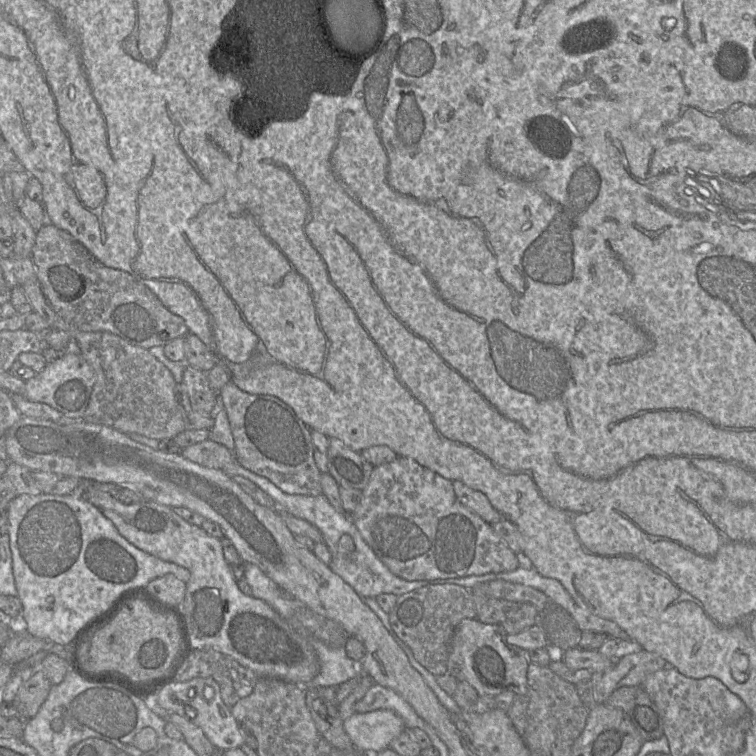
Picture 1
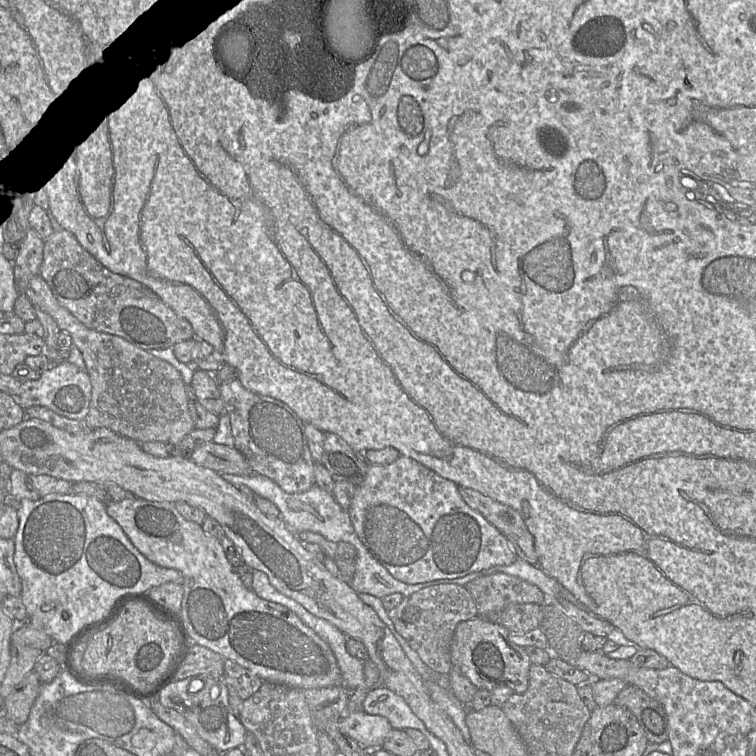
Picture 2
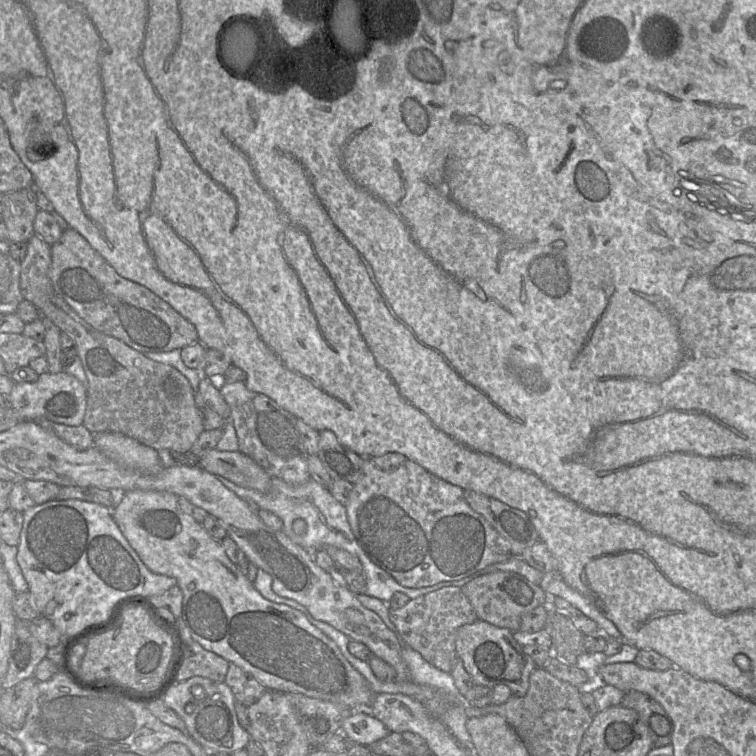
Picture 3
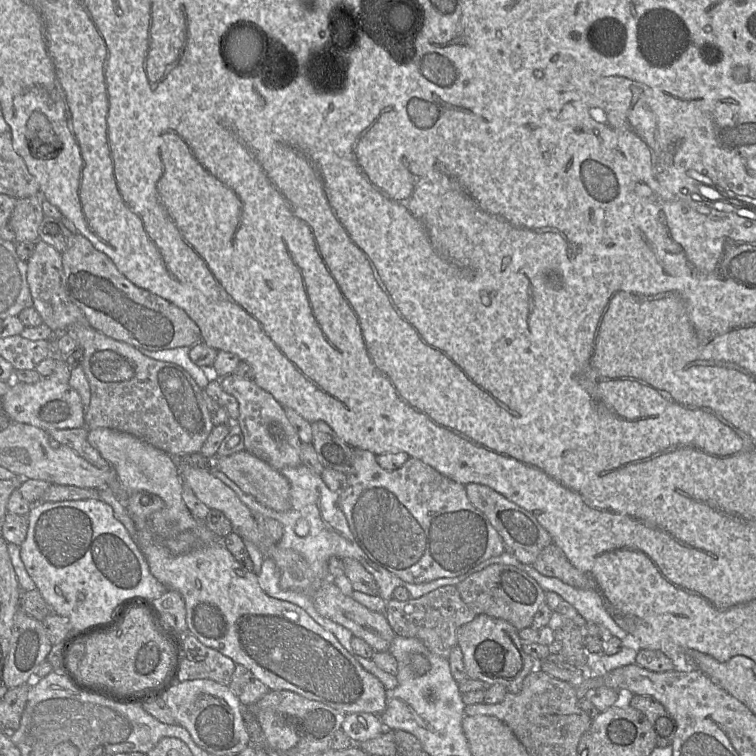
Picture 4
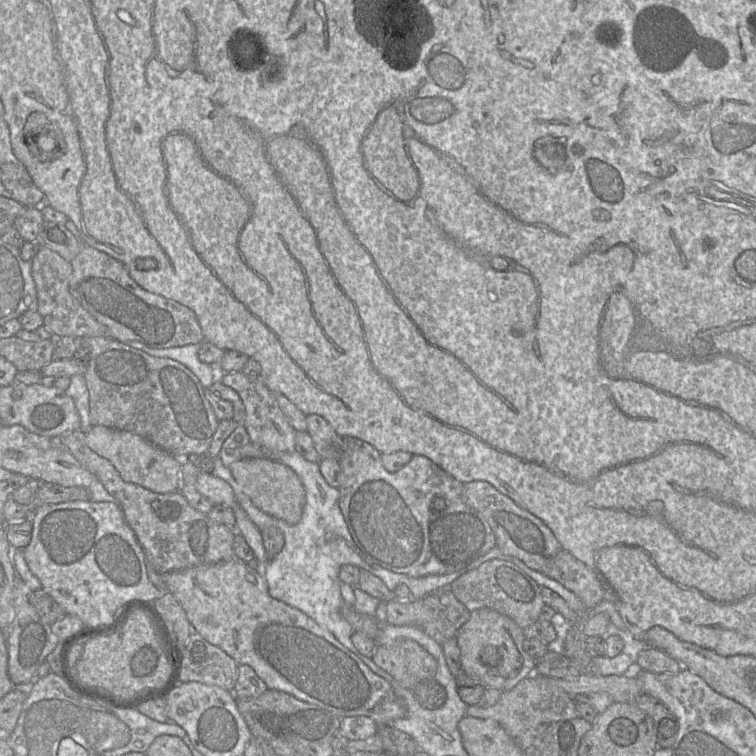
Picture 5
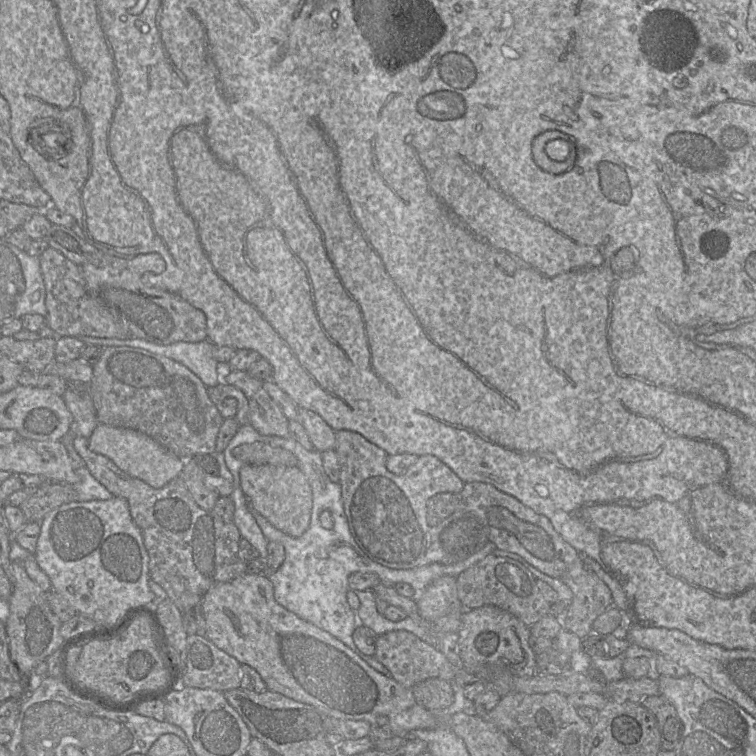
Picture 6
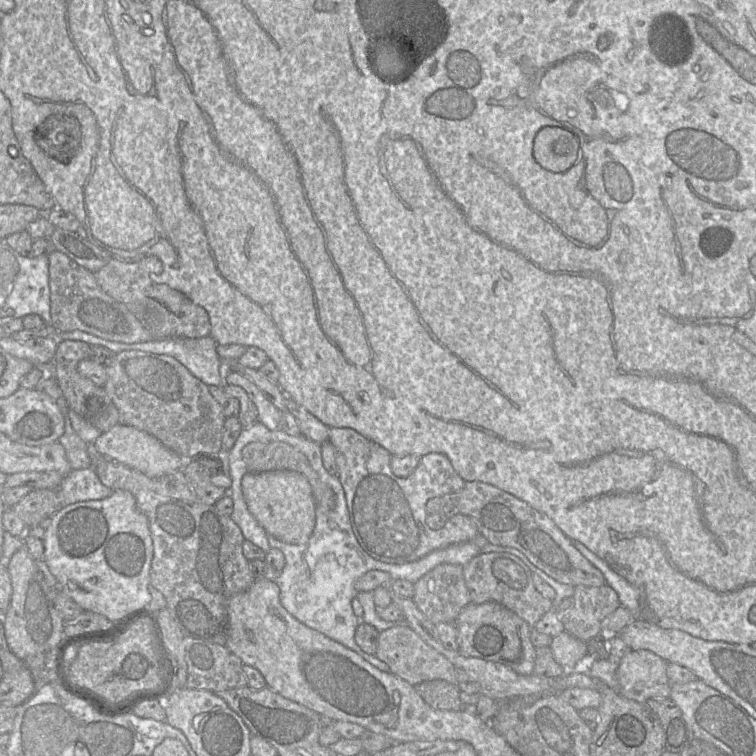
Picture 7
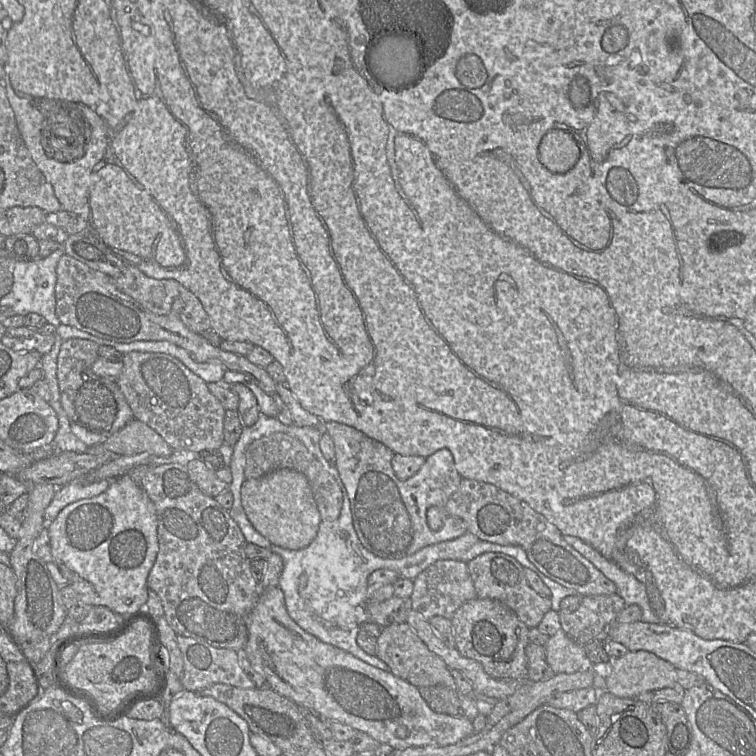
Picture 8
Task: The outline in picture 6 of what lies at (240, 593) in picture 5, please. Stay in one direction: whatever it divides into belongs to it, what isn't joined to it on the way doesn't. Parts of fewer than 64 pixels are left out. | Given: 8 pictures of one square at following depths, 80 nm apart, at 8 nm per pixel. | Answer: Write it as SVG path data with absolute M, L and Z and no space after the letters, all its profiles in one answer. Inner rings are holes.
M246 573L229 582L216 584L205 593L201 606L205 637L241 665L255 669L268 690L312 705L332 718L364 720L371 726L388 728L403 738L409 737L413 730L437 726L435 715L416 702L411 689L402 686L391 676L379 673L339 639L280 605L275 600L269 577Z

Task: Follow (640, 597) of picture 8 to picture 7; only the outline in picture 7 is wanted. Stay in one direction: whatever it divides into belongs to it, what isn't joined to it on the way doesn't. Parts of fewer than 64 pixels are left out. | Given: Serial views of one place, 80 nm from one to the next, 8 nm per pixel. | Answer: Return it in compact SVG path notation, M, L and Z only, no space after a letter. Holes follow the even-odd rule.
M571 540L574 547L601 573L604 575L606 584L613 588L618 594L620 603L628 609L637 620L640 617L639 594L637 590L622 576L613 571L610 566L584 544Z

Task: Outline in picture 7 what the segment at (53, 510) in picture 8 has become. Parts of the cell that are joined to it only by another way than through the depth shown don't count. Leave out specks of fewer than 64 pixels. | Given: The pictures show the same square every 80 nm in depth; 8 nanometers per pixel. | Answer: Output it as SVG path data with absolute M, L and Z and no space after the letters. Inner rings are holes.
M92 467L72 470L64 477L58 488L60 507L91 501L102 500L112 494L112 490L105 486Z

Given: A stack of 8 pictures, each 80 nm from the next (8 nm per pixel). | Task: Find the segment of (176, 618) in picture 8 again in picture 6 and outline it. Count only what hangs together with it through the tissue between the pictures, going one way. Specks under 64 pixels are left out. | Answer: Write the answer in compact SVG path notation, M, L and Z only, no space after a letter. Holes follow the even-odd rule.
M81 435L76 436L74 448L95 479L113 496L127 500L131 517L141 530L149 555L149 577L165 590L167 597L178 608L187 634L205 637L205 621L201 606L203 596L216 584L229 582L247 573L247 562L241 559L239 554L239 541L242 536L236 525L233 521L223 520L212 510L207 511L199 507L187 489L181 474L164 487L156 489L128 475L108 457L91 451L87 438Z

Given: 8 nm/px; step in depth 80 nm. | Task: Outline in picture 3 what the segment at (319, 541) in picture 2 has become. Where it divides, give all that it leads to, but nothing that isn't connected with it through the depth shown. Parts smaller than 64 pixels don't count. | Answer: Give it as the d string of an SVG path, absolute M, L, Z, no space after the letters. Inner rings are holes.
M328 545L322 548L330 555L335 567L345 578L347 588L354 594L365 594L366 578L359 558L336 546Z

